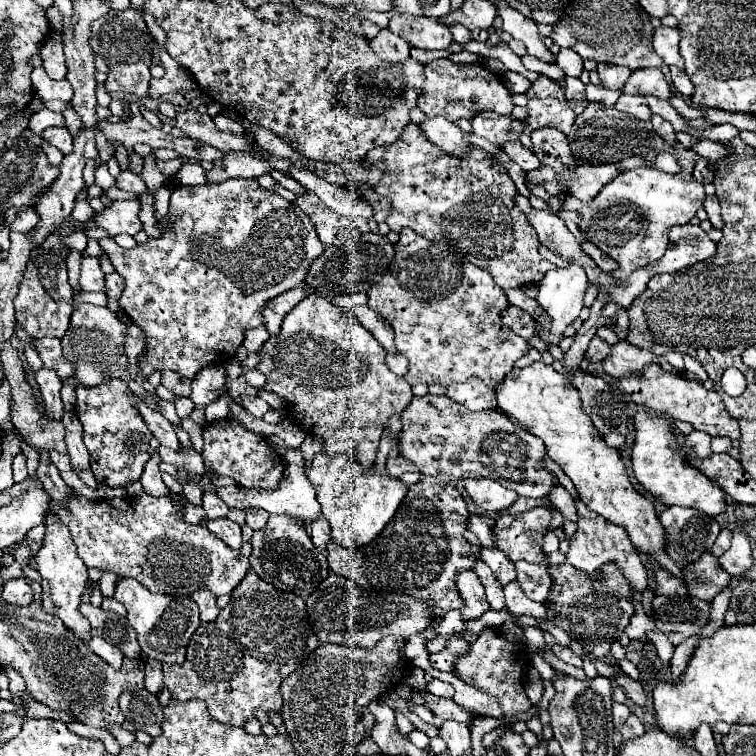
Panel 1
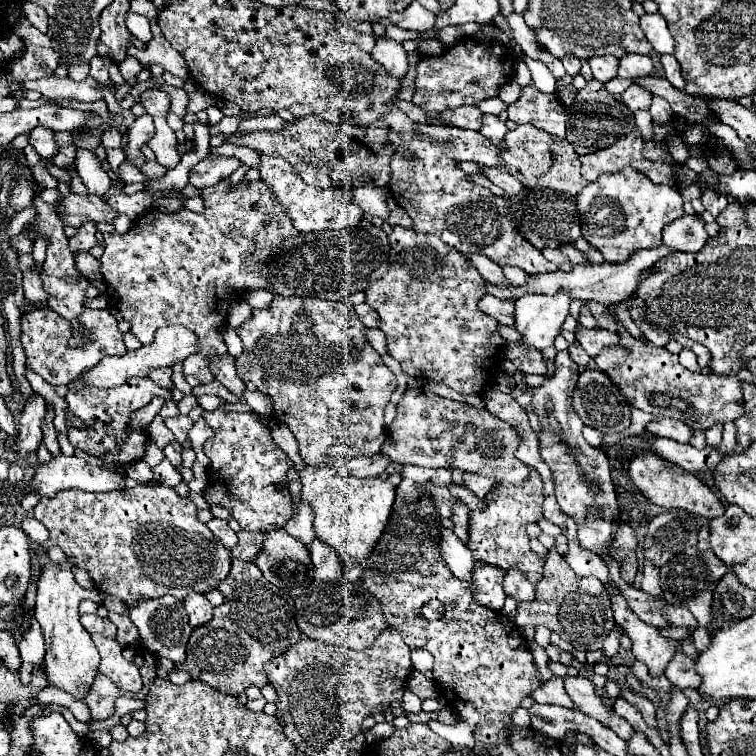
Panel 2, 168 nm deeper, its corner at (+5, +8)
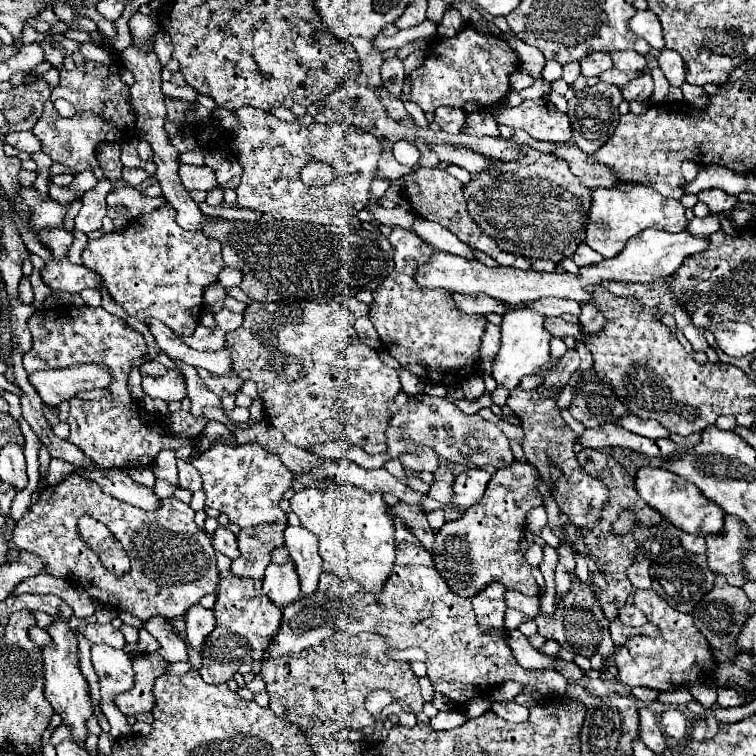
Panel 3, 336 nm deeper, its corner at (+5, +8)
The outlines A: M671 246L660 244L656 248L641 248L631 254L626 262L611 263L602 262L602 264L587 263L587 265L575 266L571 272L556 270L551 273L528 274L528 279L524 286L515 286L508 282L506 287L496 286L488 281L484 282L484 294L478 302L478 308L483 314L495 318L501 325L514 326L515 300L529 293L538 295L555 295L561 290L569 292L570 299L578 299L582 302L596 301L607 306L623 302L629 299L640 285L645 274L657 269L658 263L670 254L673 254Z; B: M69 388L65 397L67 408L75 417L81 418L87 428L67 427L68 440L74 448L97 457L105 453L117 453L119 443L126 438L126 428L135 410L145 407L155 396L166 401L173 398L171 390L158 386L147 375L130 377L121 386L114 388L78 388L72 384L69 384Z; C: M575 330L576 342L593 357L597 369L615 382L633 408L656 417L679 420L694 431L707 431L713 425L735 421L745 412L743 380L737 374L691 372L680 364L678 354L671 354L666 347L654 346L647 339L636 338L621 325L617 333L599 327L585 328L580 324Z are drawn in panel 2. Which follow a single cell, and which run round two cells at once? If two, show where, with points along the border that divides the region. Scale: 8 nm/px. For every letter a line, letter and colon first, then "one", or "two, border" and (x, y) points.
A: two, border (487, 294), (501, 298), (514, 301)
B: one
C: two, border (617, 333), (619, 340), (616, 344), (606, 345), (592, 356)

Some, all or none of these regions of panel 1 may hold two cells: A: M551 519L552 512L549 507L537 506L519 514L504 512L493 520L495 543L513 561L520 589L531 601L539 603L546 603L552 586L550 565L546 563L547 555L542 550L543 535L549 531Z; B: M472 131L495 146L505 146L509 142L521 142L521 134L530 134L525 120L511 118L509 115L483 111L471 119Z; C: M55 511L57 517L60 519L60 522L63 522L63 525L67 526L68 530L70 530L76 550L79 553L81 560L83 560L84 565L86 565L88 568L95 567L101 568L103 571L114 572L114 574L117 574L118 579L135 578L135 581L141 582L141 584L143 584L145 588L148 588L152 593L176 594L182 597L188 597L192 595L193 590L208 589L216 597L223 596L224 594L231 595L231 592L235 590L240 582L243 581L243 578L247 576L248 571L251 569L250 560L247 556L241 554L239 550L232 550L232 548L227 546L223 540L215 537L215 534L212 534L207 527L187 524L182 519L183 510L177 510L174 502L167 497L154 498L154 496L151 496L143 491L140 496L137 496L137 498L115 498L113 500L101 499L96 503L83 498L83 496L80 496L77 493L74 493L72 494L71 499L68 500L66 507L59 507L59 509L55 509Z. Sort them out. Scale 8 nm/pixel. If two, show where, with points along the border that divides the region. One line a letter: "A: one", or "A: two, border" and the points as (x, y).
A: two, border (513, 562), (518, 559), (524, 559), (526, 561), (545, 563)
B: one
C: one

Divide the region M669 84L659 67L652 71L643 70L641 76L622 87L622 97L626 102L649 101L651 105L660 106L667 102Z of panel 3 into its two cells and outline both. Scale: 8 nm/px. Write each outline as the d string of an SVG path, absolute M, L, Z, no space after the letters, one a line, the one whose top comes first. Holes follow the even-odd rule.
M656 67L651 71L651 76L653 79L653 94L650 97L649 103L654 106L660 106L661 104L664 104L664 102L667 102L671 84L667 82L659 67Z
M643 70L641 76L622 87L621 93L623 99L628 103L632 103L633 101L649 101L653 94L651 70Z

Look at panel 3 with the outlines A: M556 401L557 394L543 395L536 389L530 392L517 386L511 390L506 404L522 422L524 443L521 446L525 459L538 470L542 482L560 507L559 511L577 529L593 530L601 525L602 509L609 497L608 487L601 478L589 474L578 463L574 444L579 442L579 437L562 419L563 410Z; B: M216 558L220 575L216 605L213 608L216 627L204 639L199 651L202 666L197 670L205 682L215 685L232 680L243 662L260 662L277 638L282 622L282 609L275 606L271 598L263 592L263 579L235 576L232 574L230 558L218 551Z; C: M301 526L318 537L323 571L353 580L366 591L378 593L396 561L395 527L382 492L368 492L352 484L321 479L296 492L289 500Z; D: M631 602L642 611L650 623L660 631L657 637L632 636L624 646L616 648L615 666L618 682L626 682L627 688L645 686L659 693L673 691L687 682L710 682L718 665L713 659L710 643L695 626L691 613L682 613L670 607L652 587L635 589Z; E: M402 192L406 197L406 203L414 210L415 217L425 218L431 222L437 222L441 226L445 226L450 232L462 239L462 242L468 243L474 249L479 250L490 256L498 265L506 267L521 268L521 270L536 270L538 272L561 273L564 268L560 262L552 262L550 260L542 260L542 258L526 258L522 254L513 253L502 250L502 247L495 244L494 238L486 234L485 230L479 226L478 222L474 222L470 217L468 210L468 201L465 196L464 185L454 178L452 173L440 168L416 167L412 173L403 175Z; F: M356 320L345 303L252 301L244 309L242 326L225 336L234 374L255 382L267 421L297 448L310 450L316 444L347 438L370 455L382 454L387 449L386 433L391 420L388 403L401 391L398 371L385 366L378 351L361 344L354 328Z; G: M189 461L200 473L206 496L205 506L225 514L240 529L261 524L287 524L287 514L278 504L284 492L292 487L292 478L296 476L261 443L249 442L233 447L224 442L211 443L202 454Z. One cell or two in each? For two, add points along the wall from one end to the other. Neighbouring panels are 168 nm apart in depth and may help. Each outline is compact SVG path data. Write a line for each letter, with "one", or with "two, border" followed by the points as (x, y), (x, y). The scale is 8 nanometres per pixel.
A: one
B: one
C: one
D: one
E: one
F: one
G: one

